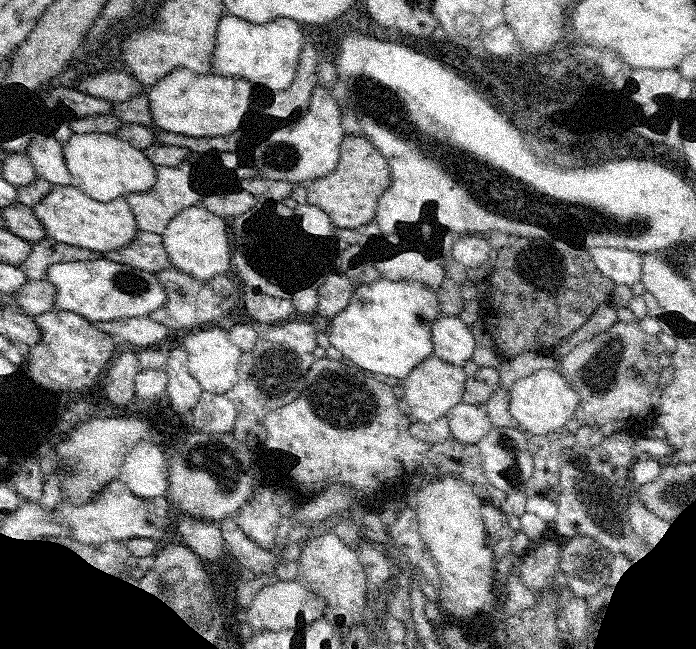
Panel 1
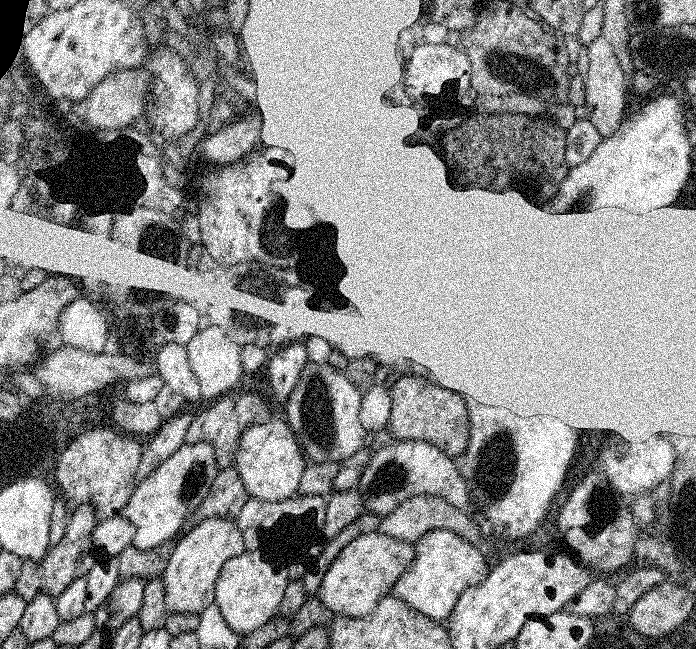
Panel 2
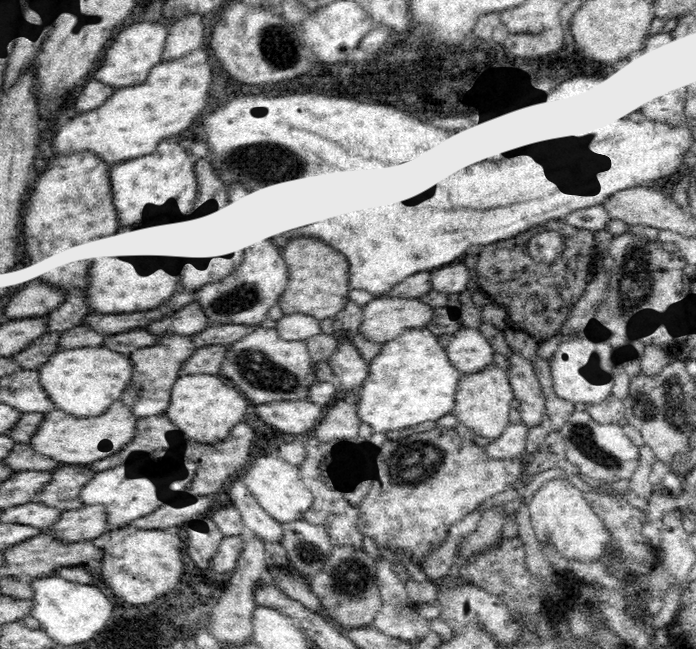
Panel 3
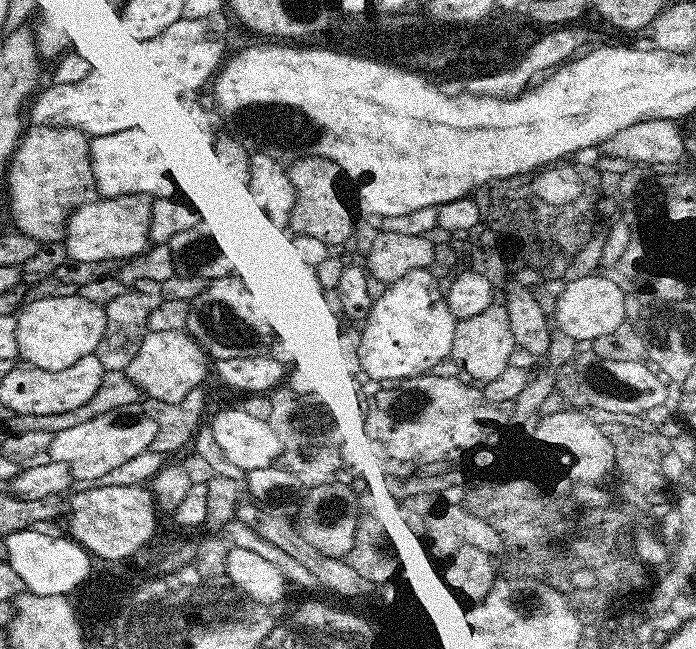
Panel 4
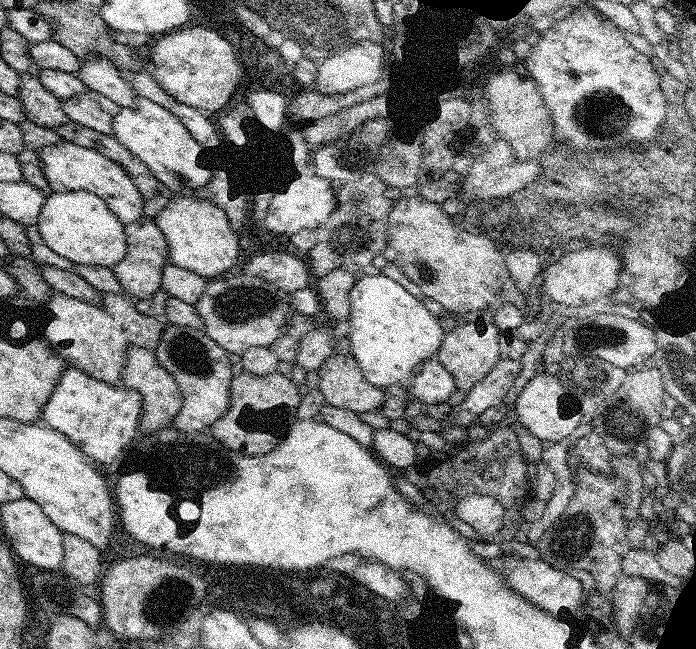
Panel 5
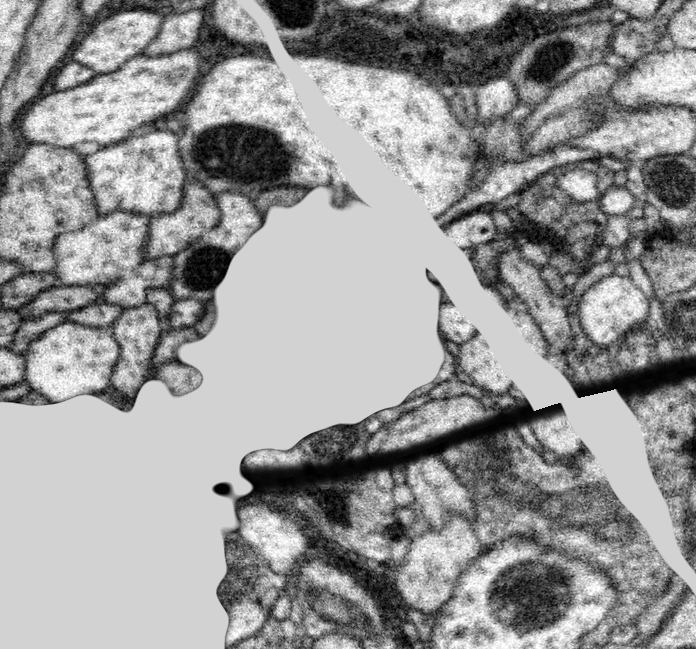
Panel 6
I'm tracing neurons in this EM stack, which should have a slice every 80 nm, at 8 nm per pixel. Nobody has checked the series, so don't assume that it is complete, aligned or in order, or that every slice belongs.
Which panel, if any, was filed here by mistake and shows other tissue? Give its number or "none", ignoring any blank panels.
none

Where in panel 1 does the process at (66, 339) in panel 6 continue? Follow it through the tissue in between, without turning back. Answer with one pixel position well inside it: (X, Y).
(104, 168)

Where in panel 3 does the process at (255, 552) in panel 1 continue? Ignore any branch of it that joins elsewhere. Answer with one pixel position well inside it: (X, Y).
(373, 644)

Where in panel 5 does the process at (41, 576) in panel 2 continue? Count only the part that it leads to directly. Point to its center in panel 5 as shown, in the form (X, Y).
(76, 24)

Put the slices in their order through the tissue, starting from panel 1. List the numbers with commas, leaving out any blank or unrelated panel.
1, 2, 3, 4, 5, 6

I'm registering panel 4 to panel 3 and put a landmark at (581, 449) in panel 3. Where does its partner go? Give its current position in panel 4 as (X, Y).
(596, 385)

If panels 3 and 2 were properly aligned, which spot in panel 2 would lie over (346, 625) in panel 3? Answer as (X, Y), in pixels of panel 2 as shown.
(126, 235)

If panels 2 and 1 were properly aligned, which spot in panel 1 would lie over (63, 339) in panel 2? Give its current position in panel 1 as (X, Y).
(120, 473)

